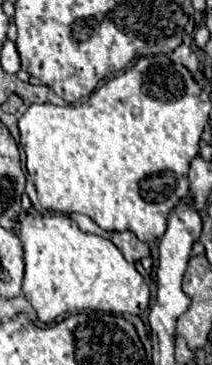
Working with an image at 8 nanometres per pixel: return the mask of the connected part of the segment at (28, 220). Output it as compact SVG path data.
M28 212L18 232L24 251L22 292L34 306L38 320L52 324L83 310L142 314L150 302L150 288L122 252L106 238L82 232L68 214L42 216Z

